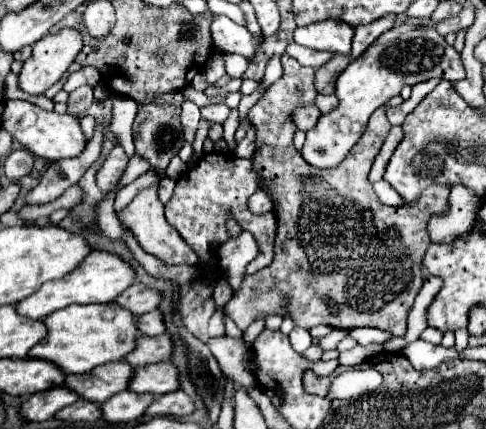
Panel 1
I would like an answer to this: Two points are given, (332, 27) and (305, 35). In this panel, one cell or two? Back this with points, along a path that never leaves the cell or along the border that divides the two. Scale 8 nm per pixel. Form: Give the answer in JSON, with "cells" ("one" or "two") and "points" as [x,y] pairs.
{"cells":"one","points":[[318,29]]}

